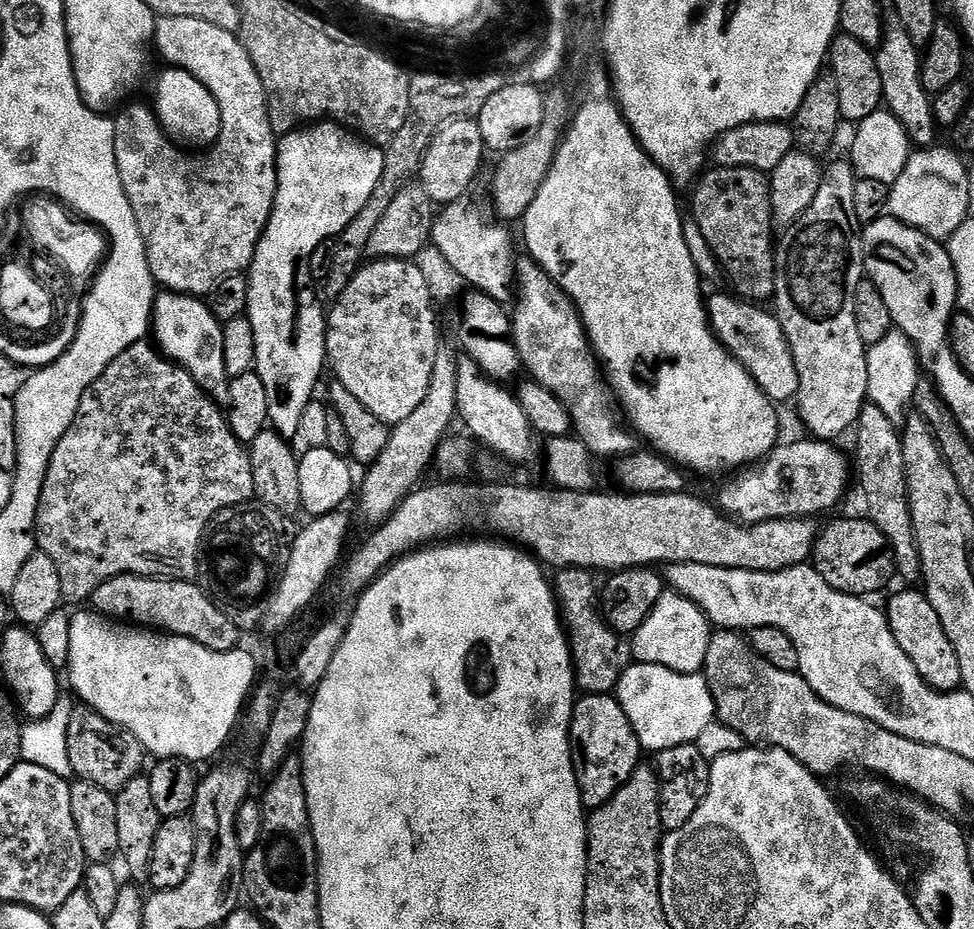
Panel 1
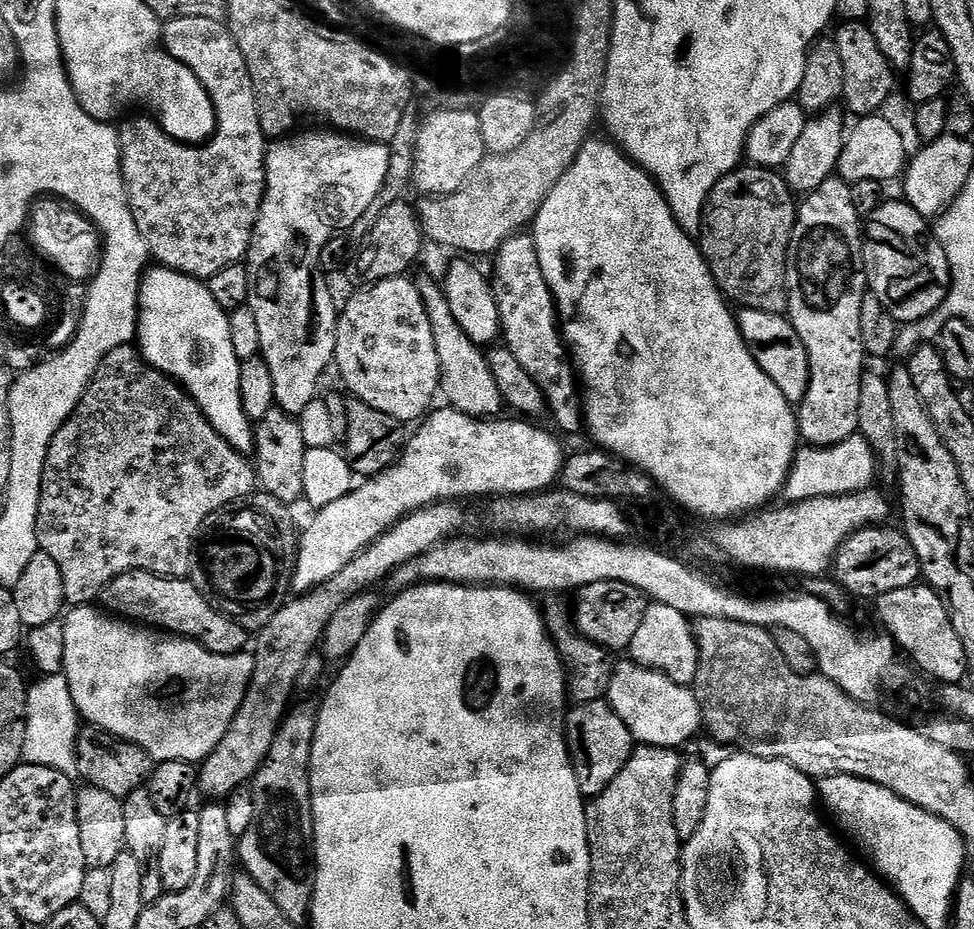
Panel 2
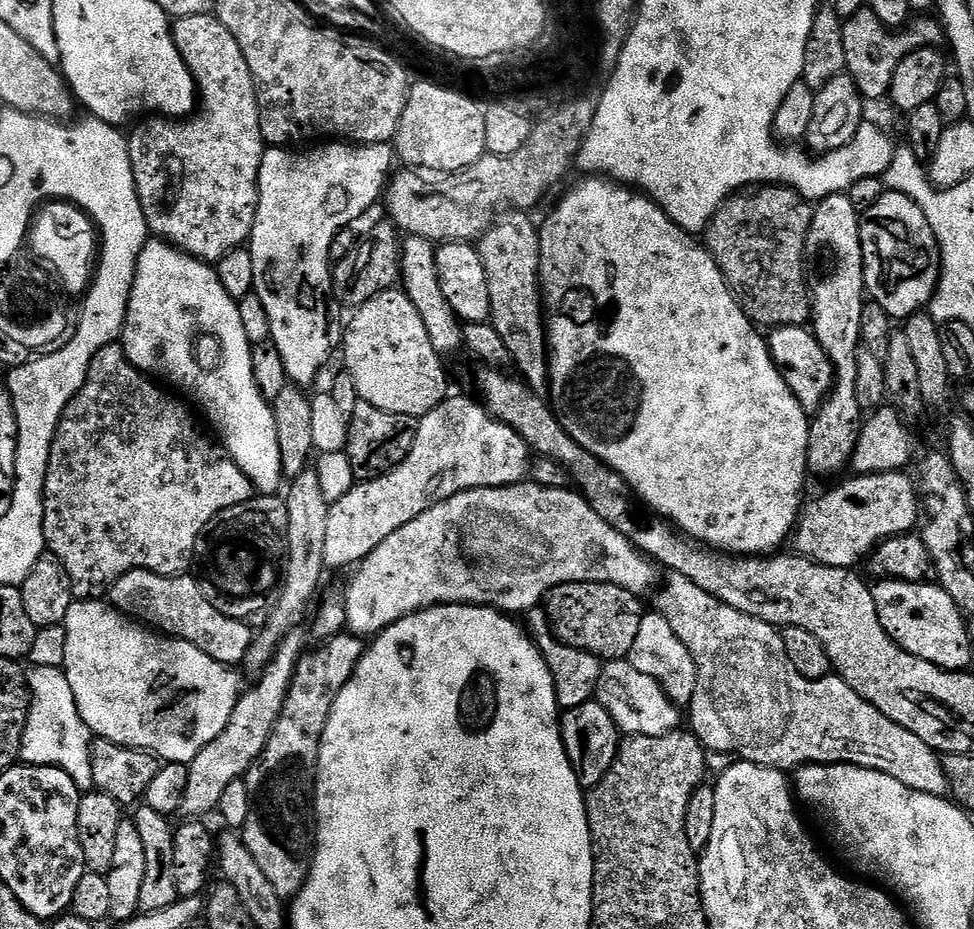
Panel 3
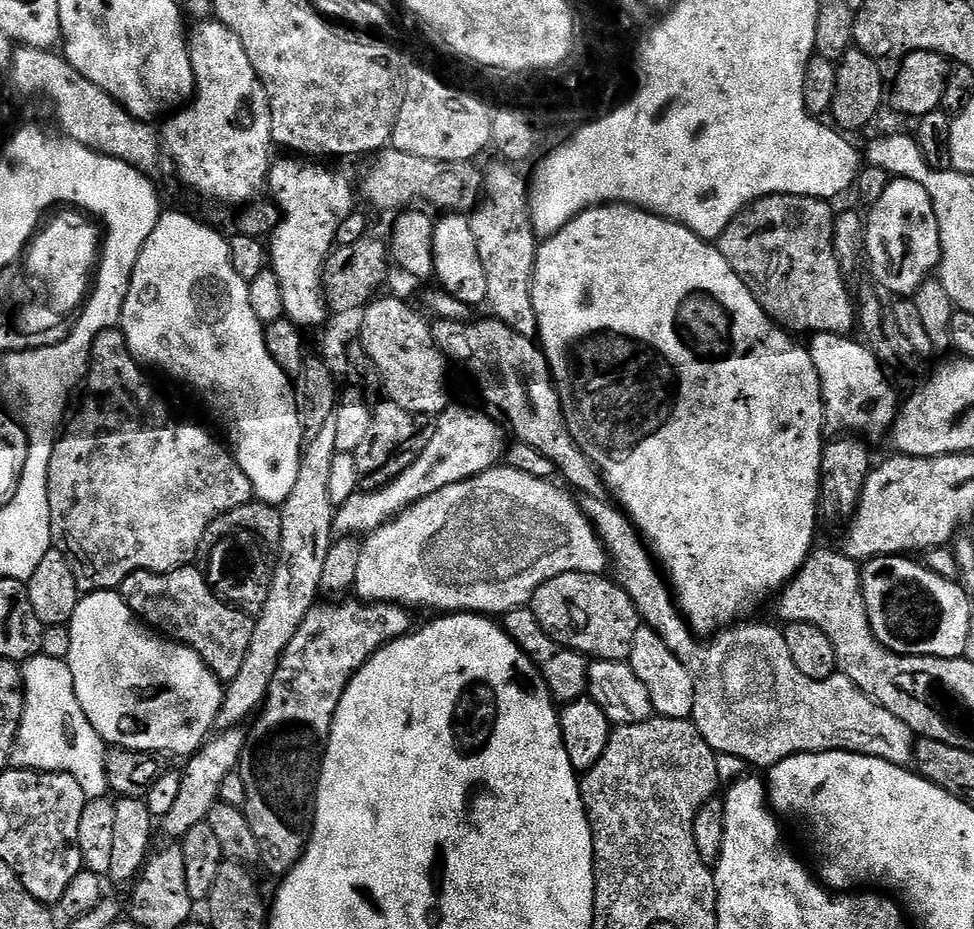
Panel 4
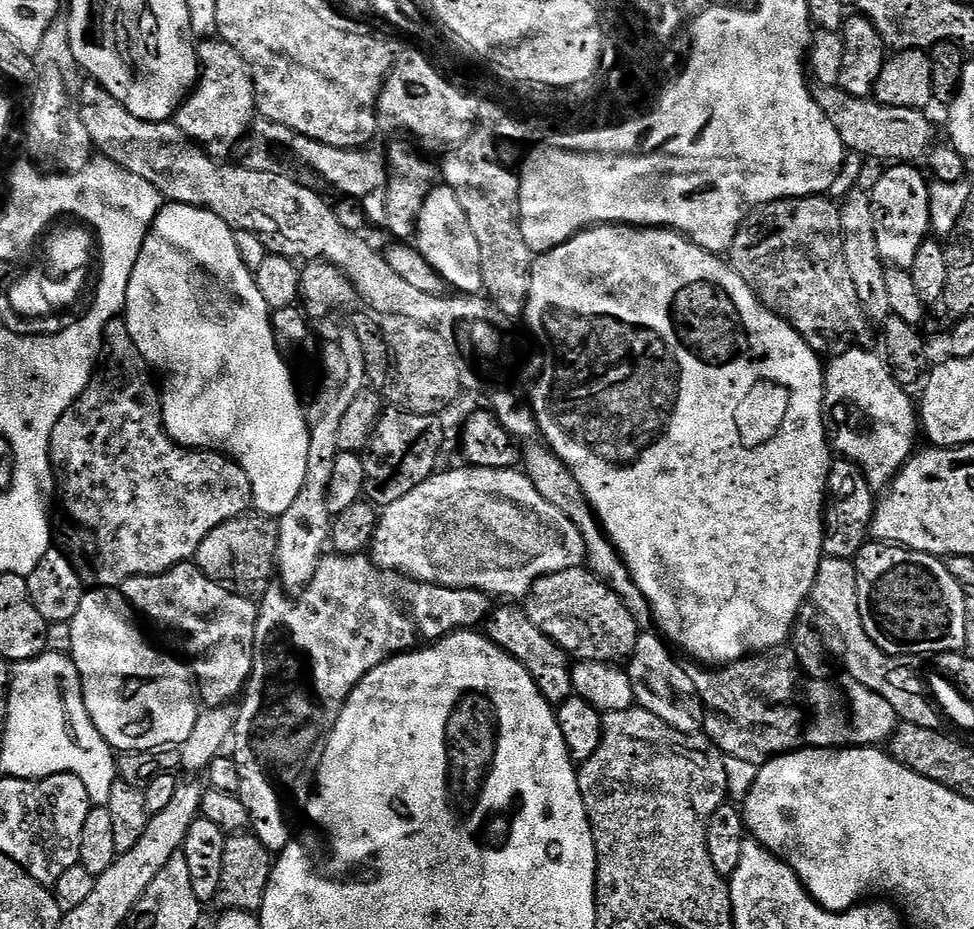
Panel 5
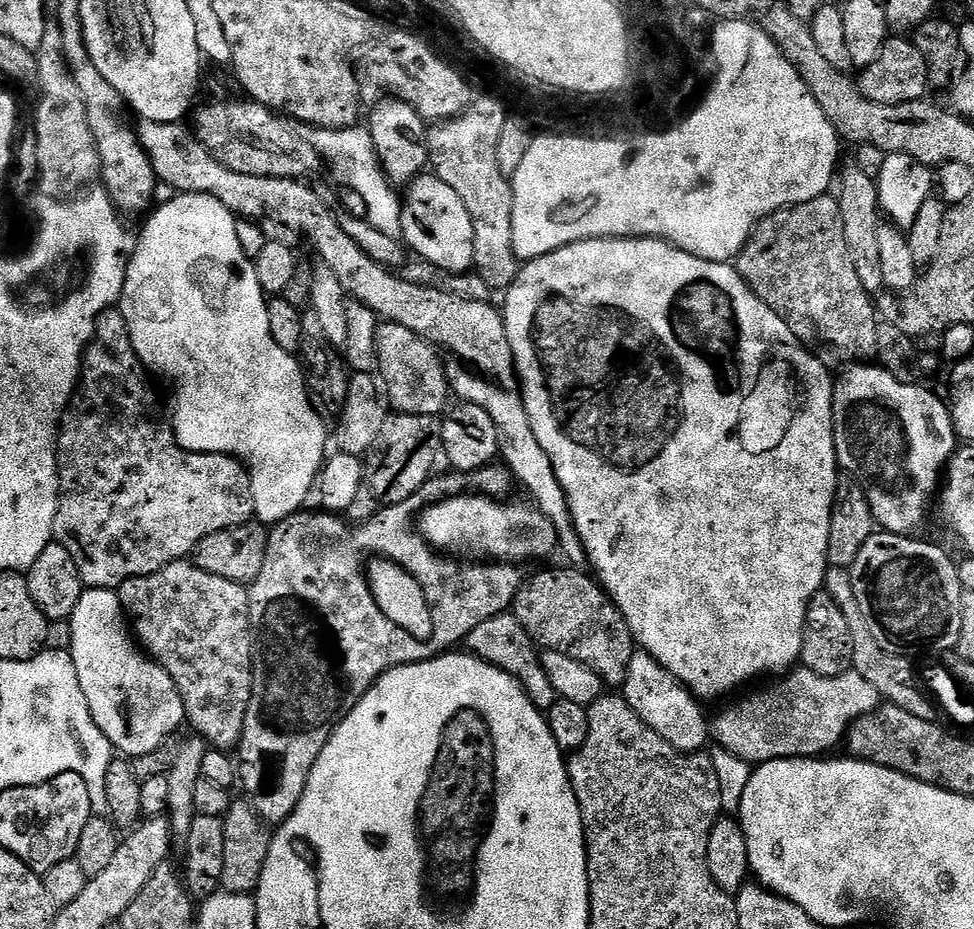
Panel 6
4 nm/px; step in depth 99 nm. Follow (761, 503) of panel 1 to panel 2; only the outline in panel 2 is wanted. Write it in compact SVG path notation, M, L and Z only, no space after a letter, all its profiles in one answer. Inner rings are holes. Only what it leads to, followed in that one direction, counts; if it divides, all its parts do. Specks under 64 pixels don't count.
M862 435L846 438L846 442L838 442L838 446L829 448L813 448L804 446L797 451L788 477L783 484L782 496L788 504L806 502L810 498L830 498L845 496L855 492L865 492L873 487L876 480L876 464L878 457L873 452L870 442Z

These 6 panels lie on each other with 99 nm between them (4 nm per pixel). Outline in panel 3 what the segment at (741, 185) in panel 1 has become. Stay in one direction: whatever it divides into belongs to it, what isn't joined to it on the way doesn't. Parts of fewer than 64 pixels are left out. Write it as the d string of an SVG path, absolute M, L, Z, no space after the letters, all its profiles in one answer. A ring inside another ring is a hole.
M756 186L751 190L729 196L716 212L716 225L707 233L709 236L708 240L706 239L706 247L716 257L716 263L720 265L732 291L742 301L744 311L753 321L765 320L768 326L782 328L804 326L809 323L810 297L806 283L804 247L812 225L813 211L813 205L793 188Z

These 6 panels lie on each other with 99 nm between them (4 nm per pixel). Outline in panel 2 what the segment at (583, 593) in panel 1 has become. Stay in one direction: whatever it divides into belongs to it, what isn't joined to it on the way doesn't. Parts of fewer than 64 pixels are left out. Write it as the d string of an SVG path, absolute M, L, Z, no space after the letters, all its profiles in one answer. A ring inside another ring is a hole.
M548 594L539 601L540 614L544 618L544 625L548 636L554 642L561 660L566 669L566 696L573 705L585 704L586 702L598 702L608 695L610 678L614 667L613 653L607 648L590 642L578 630L573 605L569 597L564 594Z

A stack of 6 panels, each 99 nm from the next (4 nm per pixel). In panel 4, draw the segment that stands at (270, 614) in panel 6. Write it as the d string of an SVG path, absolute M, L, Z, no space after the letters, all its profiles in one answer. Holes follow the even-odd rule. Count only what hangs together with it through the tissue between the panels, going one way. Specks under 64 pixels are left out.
M359 598L348 599L326 602L330 604L320 602L309 610L302 626L298 626L298 634L290 638L290 646L286 646L278 662L278 670L274 670L268 697L264 699L258 715L251 721L252 729L249 727L246 732L244 753L241 754L238 765L242 782L246 782L243 810L250 822L250 830L254 830L254 838L258 838L263 867L268 867L276 878L288 873L302 859L308 848L312 823L316 820L316 784L320 781L324 749L328 746L328 736L332 732L334 714L342 702L342 694L356 677L361 664L365 664L379 648L386 647L391 640L400 636L407 636L414 628L412 616L408 613L411 611L407 607L365 602Z

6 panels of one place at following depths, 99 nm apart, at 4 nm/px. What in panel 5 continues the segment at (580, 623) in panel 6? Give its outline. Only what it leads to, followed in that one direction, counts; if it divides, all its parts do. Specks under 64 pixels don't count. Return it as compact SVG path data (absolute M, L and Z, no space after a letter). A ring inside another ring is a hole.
M584 566L538 578L523 597L522 607L530 622L534 622L546 638L562 646L562 650L576 660L615 665L627 662L632 659L642 631L622 598Z

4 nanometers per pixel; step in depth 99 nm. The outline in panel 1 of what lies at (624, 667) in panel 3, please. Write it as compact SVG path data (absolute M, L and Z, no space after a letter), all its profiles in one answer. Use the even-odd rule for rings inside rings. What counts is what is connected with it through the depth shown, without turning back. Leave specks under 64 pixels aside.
M632 662L620 675L614 695L622 710L626 710L626 718L630 718L641 749L649 754L695 744L702 730L716 720L712 687L700 674L682 674L666 666Z

